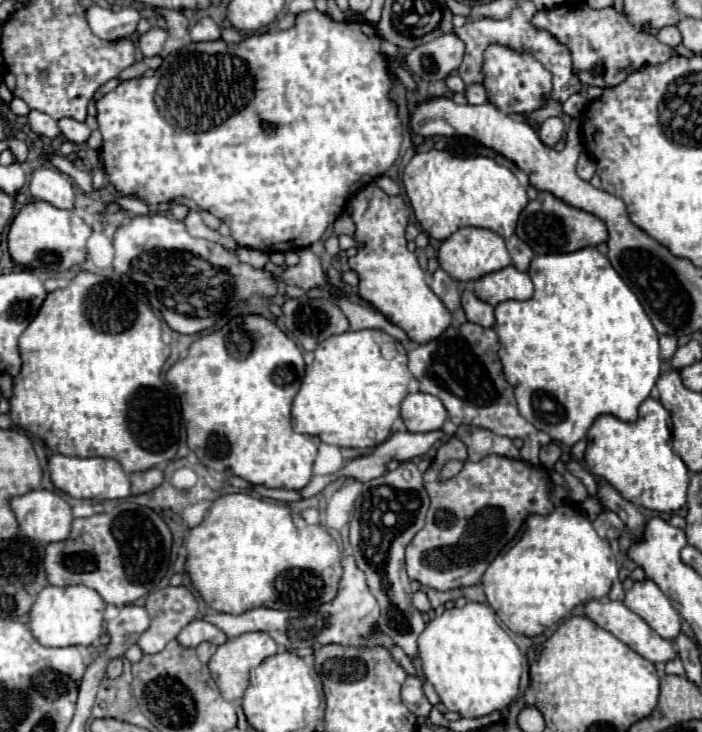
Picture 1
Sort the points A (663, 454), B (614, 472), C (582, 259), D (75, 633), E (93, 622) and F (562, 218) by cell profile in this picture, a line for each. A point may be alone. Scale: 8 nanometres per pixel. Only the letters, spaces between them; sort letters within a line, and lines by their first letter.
A B
C
D E
F

